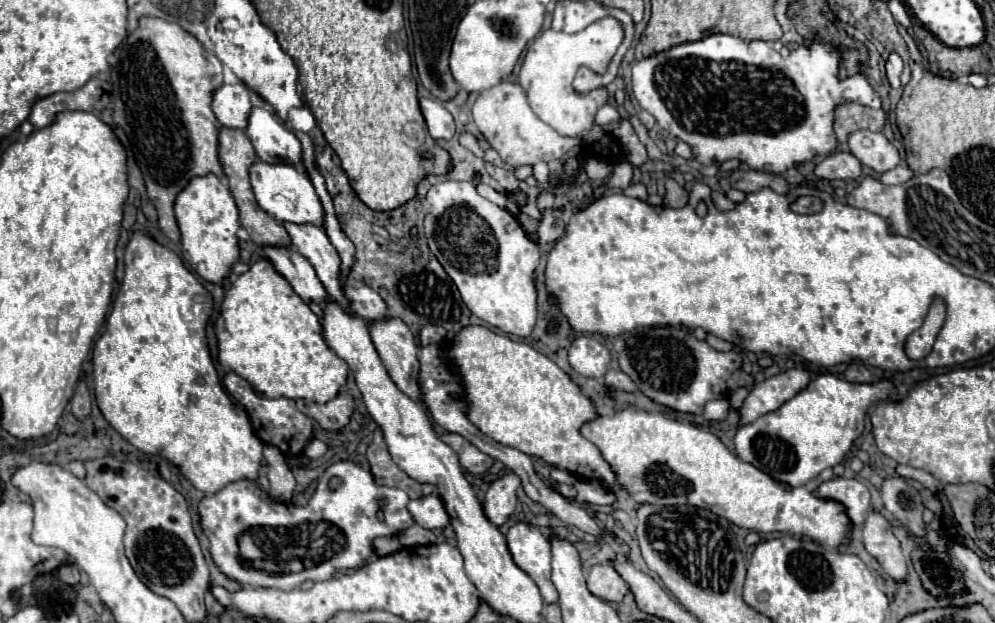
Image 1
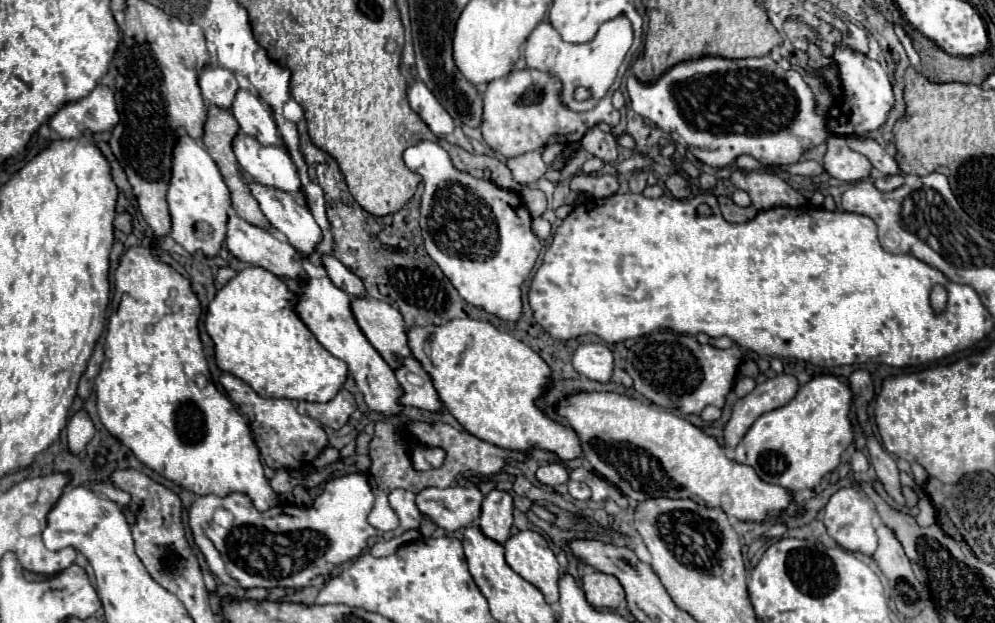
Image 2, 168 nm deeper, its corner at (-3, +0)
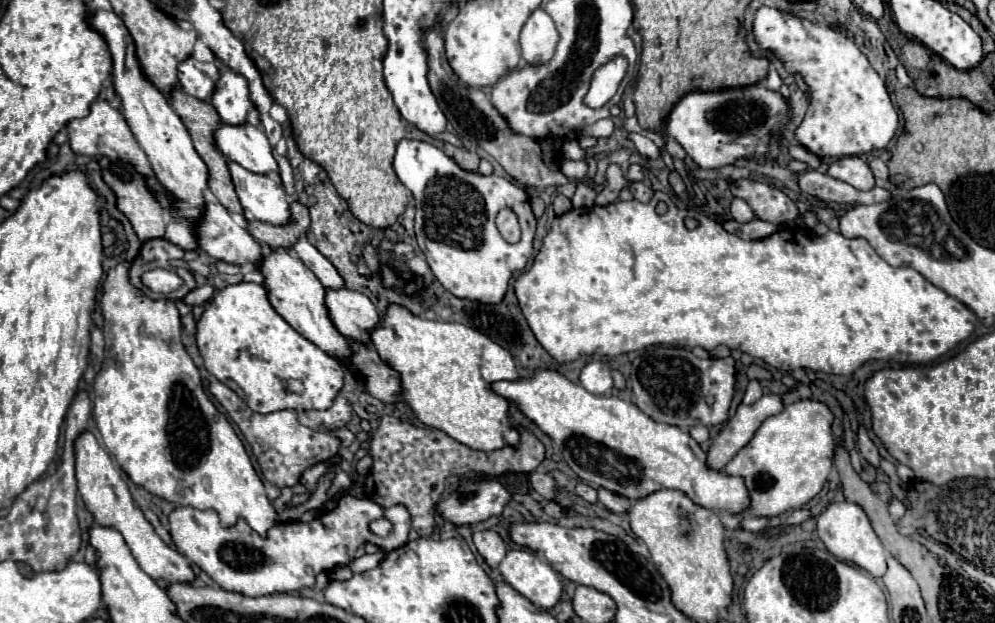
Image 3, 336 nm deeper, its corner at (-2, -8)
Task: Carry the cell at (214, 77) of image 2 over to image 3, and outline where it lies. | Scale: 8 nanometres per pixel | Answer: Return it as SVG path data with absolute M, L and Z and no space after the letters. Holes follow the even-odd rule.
M189 56L183 62L179 62L177 78L187 94L199 100L207 100L213 92L213 82L217 82L217 66L199 62L193 56Z

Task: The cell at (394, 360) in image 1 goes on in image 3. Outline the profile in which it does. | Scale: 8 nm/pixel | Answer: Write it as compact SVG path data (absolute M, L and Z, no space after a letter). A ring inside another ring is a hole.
M327 288L325 308L327 308L329 320L343 336L357 338L359 342L365 342L365 344L369 344L369 330L373 330L373 326L381 322L381 316L375 310L373 302L357 290Z

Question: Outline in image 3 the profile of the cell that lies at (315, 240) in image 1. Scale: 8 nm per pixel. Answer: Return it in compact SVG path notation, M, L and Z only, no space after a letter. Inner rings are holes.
M237 162L229 164L229 172L237 198L247 216L275 226L289 222L287 194L275 176L253 174Z

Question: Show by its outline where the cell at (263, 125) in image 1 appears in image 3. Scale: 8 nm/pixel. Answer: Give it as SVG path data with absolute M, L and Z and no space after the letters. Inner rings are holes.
M219 64L219 74L221 74L219 82L217 82L209 102L225 124L237 126L241 122L245 122L247 110L253 106L253 102L249 100L247 80L223 64Z

